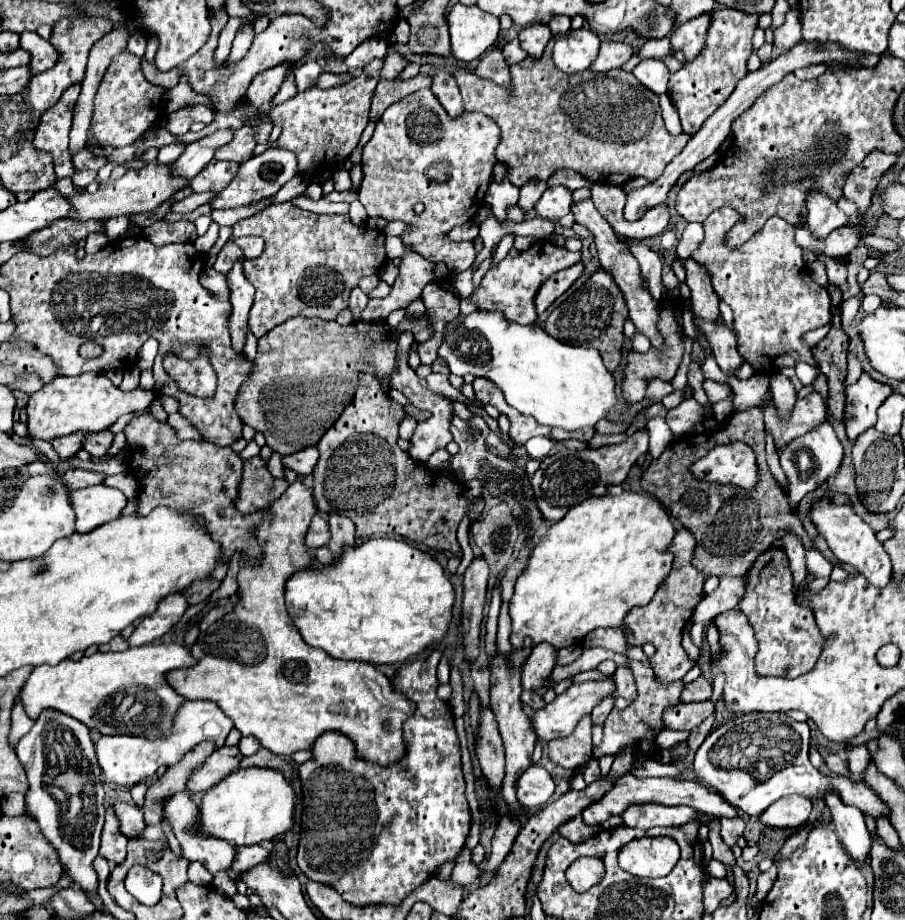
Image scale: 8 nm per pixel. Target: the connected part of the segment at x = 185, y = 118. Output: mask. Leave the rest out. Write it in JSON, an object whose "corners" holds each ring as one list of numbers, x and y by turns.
{"corners":[[187,105,175,113,167,113,163,117,163,127,167,131,171,131,173,135,183,135,189,131,191,123,201,121,201,123,209,125,209,123,213,123,213,117,215,117,215,113,205,105]]}

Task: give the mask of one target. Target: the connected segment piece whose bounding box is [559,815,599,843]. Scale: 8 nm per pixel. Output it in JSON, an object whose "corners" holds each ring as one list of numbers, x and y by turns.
{"corners":[[581,815,565,821,565,823,559,827,559,833,561,833,563,837,567,837,569,841,573,841,573,843,581,843,581,841,593,837,597,831,599,831,599,827,589,827,589,825,585,825]]}

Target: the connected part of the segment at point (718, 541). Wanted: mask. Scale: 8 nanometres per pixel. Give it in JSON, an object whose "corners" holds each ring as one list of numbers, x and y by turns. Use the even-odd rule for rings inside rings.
{"corners":[[759,407,735,413,721,431,687,433,681,439,669,443,661,457,653,461,643,473,641,489,661,499,669,513,693,533,697,541,693,565,705,575,747,575,755,559,767,551,779,535,783,537,785,531,791,529,793,517,787,507,787,497,767,467,763,409],[729,441,749,443,757,455,761,483,757,483,753,491,741,491,741,487,719,487,717,483,699,483,693,479,693,475,689,475,689,467,697,459,705,457,709,449]]}

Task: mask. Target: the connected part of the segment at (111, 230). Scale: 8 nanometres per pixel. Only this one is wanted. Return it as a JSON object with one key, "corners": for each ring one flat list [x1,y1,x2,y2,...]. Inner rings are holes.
{"corners":[[117,217,117,219,107,219,103,221,103,231,109,239,121,239,125,237,125,229,129,227,129,219]]}

